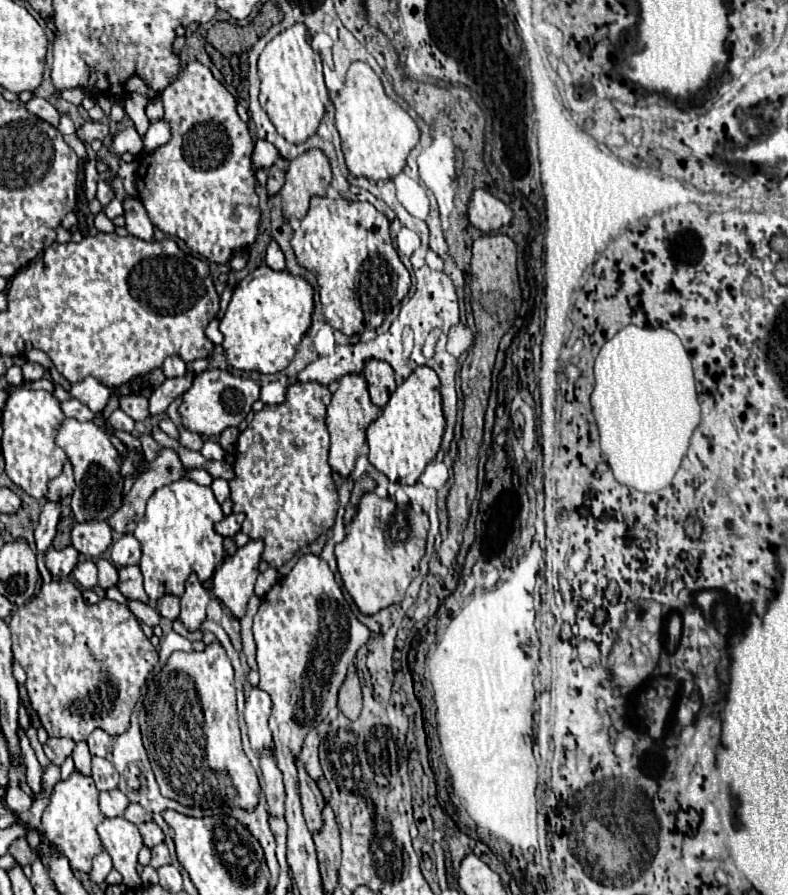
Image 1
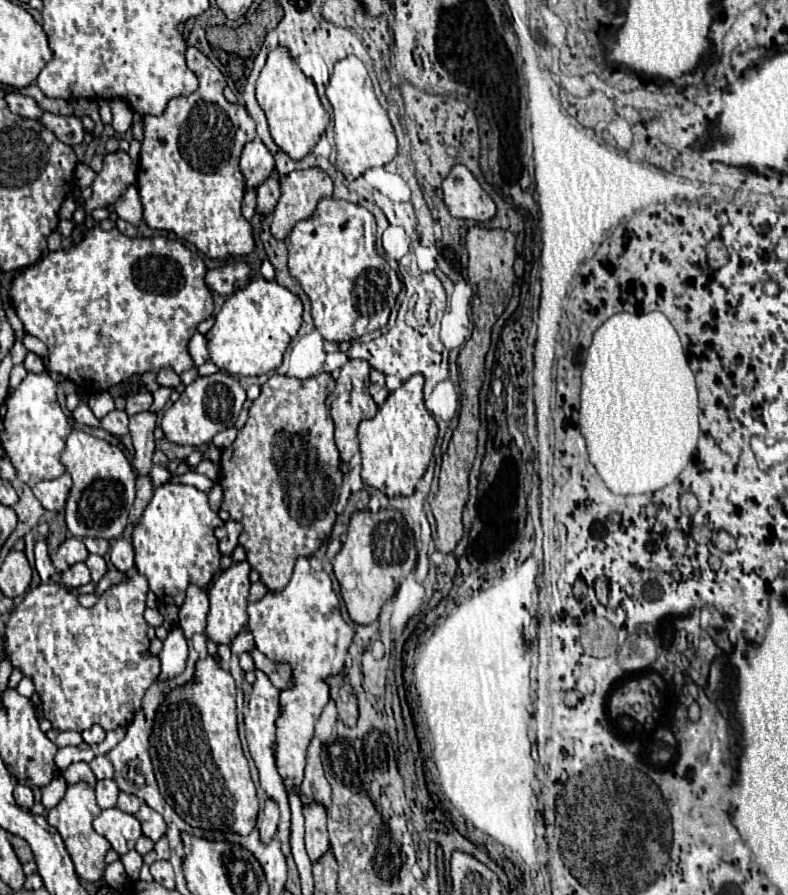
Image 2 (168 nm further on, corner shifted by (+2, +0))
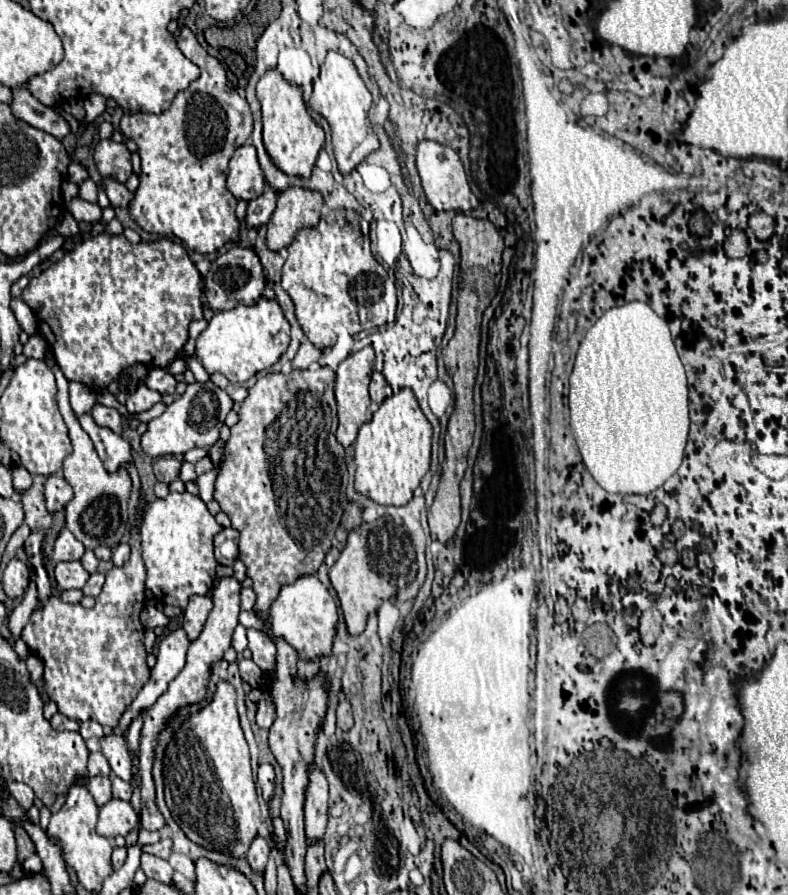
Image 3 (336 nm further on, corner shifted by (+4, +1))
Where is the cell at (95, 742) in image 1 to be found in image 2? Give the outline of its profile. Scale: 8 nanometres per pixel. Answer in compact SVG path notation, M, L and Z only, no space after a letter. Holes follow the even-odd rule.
M92 726L92 728L88 728L88 730L84 730L81 733L82 738L84 738L84 742L86 744L90 744L90 746L94 746L94 744L98 744L98 742L102 742L104 740L104 730L100 728L100 726Z

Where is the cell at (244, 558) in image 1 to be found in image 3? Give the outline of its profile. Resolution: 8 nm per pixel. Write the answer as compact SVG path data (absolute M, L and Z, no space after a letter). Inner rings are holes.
M222 577L218 581L218 585L212 591L212 601L214 601L214 609L208 615L208 621L200 633L200 637L196 641L192 641L190 649L188 649L188 657L186 657L186 667L180 671L180 675L172 681L172 685L168 687L168 693L164 693L164 697L160 697L160 701L156 701L156 705L152 705L152 709L148 709L148 717L144 721L142 727L142 739L140 739L140 765L138 765L138 773L142 777L142 811L140 811L140 825L146 831L160 831L164 827L164 817L158 811L156 803L154 803L154 781L152 781L152 755L154 755L154 745L156 745L156 735L160 733L160 729L164 727L164 723L174 715L176 709L190 705L190 703L200 703L206 697L206 683L208 683L208 671L210 665L214 661L220 661L222 655L230 649L232 645L232 633L238 625L238 613L240 613L240 581L236 581L236 577Z

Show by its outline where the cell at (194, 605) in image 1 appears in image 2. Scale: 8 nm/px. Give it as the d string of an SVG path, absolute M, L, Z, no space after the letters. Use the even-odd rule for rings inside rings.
M190 586L180 608L180 628L184 630L184 636L188 640L206 628L208 610L208 594L198 586Z

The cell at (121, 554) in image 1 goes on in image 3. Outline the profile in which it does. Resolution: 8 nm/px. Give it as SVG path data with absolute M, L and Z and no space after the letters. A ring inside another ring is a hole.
M120 543L120 545L112 551L112 563L114 563L116 567L124 565L124 563L128 561L128 557L130 557L130 547L128 547L126 543Z

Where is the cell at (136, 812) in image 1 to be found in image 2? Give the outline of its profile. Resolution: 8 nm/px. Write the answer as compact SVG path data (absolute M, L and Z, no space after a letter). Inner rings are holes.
M120 792L118 796L118 804L116 804L122 812L128 812L128 814L136 814L138 808L140 808L140 798L134 796L134 794L128 794L128 792Z

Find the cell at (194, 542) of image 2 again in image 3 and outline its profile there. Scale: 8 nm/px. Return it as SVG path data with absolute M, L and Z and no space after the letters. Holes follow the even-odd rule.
M170 491L164 499L154 499L150 507L146 509L144 525L142 525L142 561L146 565L146 587L154 593L154 597L164 605L174 605L180 609L186 609L190 595L206 595L208 589L214 583L214 545L212 539L216 533L220 533L220 525L216 523L214 515L208 511L206 503L188 491L178 493Z

